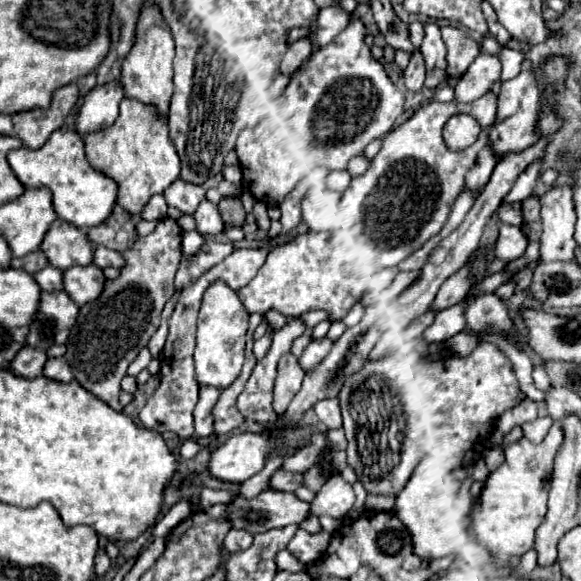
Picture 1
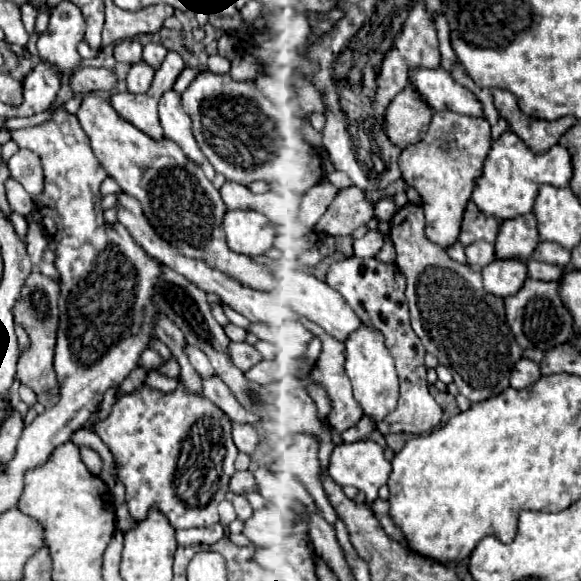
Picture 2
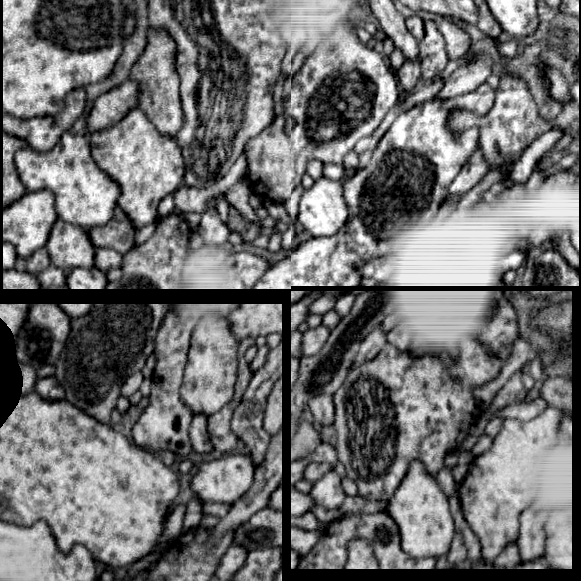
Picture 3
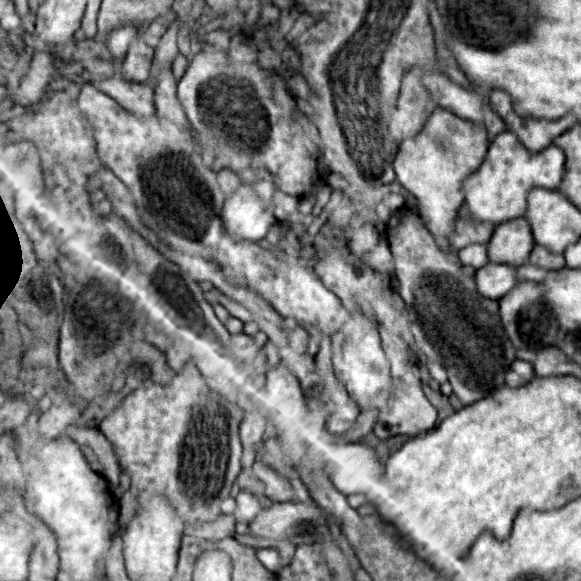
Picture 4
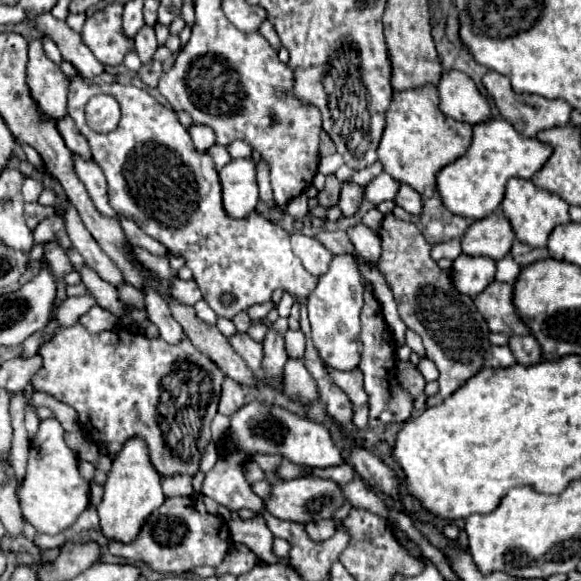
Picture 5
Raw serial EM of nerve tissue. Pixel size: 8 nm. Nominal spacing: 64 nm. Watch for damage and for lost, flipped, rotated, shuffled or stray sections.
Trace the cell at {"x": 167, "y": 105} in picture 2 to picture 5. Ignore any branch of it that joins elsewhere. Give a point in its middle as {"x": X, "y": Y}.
{"x": 146, "y": 45}

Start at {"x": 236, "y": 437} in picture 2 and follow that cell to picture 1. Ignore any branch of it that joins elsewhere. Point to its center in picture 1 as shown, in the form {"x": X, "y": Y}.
{"x": 328, "y": 410}

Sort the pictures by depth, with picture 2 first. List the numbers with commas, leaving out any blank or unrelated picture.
2, 4, 3, 1, 5

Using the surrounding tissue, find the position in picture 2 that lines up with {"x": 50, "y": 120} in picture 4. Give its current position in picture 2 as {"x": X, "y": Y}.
{"x": 54, "y": 130}

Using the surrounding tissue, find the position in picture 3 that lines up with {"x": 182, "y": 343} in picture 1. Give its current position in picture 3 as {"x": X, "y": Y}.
{"x": 175, "y": 361}

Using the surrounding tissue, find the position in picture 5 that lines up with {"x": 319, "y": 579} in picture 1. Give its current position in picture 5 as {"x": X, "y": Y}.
{"x": 242, "y": 570}

